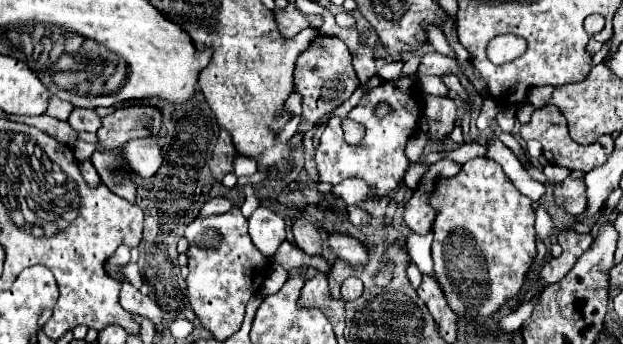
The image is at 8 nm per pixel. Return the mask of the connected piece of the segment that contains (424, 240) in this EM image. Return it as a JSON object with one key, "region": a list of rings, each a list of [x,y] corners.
{"region":[[[429,231],[427,235],[417,235],[413,233],[409,239],[407,239],[407,249],[411,253],[411,259],[413,263],[417,265],[417,269],[423,273],[423,275],[429,275],[437,281],[435,277],[435,271],[433,271],[433,259],[431,259],[431,241],[433,241],[433,231]]]}

